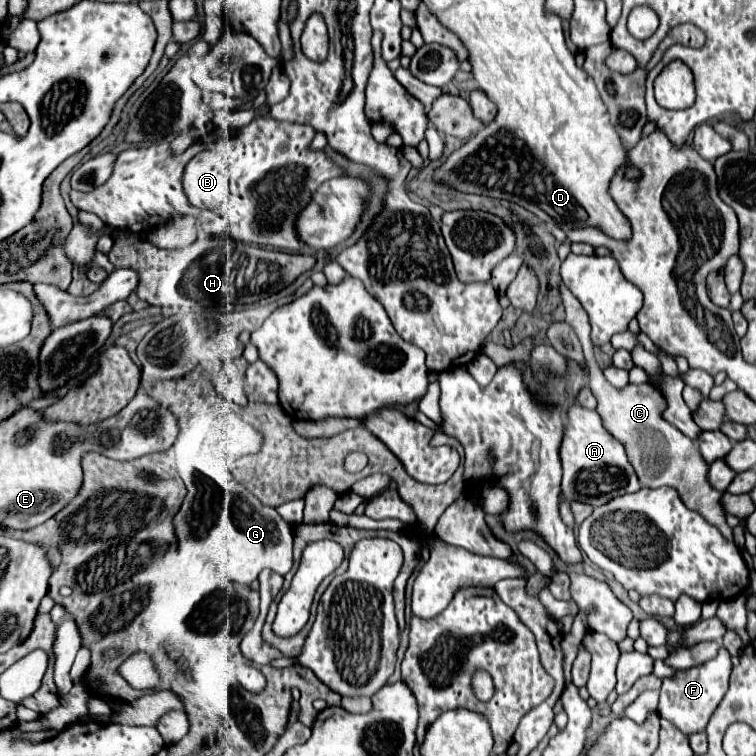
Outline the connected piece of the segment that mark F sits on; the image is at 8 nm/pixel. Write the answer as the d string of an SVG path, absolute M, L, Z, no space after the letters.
M725 648L719 650L715 660L709 660L707 664L701 664L699 668L679 670L673 680L663 680L659 708L657 708L659 716L673 722L685 734L703 732L707 728L713 712L721 704L723 696L727 694L729 674L731 674L731 656Z

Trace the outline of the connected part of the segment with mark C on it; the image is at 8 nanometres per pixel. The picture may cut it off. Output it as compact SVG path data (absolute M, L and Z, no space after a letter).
M561 282L561 300L567 312L567 322L573 326L573 330L577 332L584 353L585 360L589 367L589 386L593 390L593 394L597 396L597 412L603 418L603 426L625 446L627 458L631 462L631 466L635 468L639 482L643 488L661 488L661 486L671 486L679 492L681 500L687 504L687 508L703 514L711 524L715 524L725 538L733 538L733 530L729 528L727 520L725 520L725 508L721 504L721 498L725 492L719 492L715 488L711 488L709 480L707 480L707 462L703 460L699 446L693 440L687 440L687 436L683 432L679 432L673 424L669 424L663 418L663 412L667 408L667 400L663 398L663 394L653 388L653 384L644 383L639 386L629 386L627 388L613 388L603 378L603 373L598 364L595 364L593 344L589 340L589 320L587 320L587 312L583 310L583 306L579 304L579 300L569 292L569 288Z

